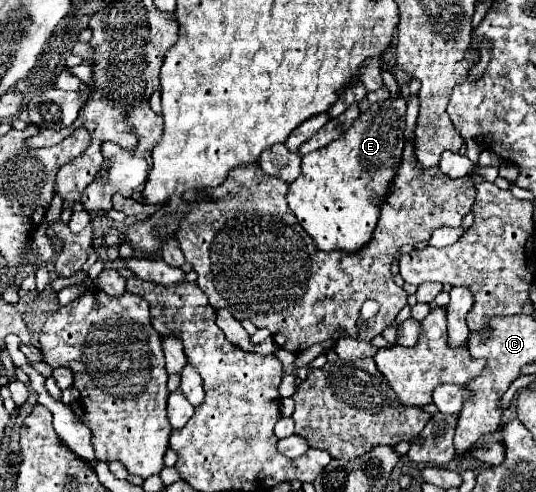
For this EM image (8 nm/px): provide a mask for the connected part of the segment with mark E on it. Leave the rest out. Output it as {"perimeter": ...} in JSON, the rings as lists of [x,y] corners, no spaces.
{"perimeter":[[[400,97],[382,101],[378,105],[370,105],[368,111],[362,113],[346,133],[342,133],[340,139],[302,157],[302,175],[288,189],[288,205],[318,249],[358,253],[370,243],[372,233],[378,225],[380,207],[382,203],[388,201],[392,181],[398,173],[398,167],[402,165],[404,127],[406,127],[404,115],[406,115],[406,103]]]}

